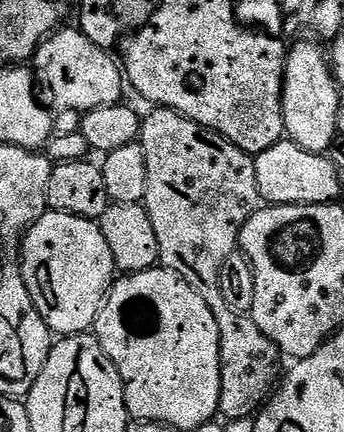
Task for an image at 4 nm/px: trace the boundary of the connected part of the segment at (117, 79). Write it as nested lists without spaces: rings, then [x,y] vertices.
[[[58,29],[42,42],[31,59],[35,75],[35,89],[40,101],[50,111],[75,110],[88,112],[104,106],[116,106],[122,101],[121,93],[127,90],[122,67],[110,51],[96,46],[80,29]]]

